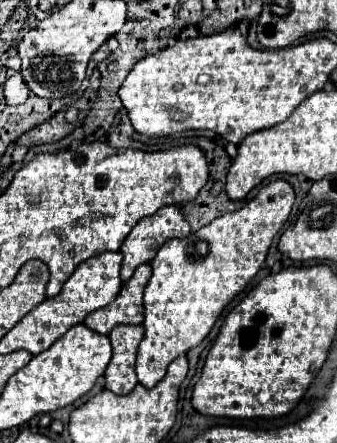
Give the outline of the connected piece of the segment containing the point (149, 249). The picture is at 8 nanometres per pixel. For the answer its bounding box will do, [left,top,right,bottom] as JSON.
[120,205,190,281]

